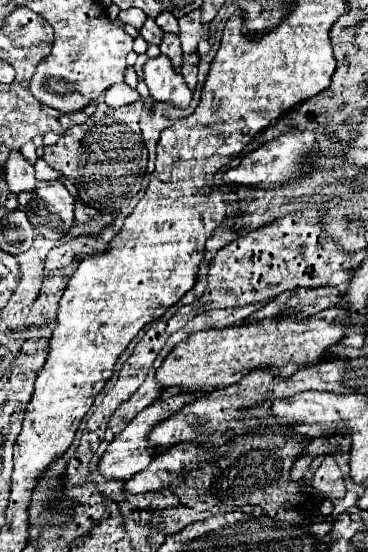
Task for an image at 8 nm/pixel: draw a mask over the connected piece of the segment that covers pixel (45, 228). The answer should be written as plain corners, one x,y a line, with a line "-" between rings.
41,182
33,192
27,218
39,236
59,240
69,234
75,222
75,200
61,182

